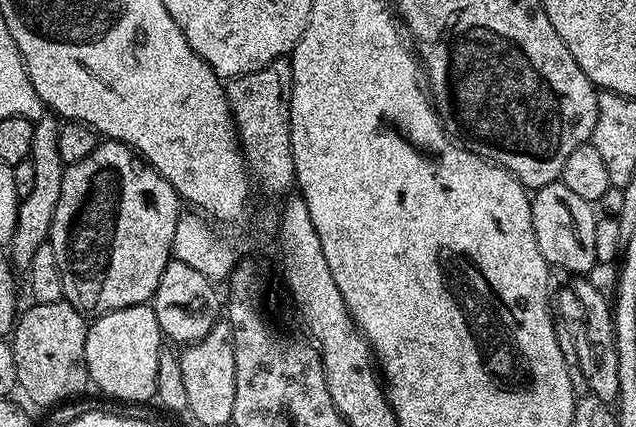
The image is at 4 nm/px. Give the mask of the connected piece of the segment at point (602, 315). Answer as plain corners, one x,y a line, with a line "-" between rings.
579,278
575,284
575,296
583,307
583,329
575,336
575,349
577,350
577,362
579,363
578,375
583,375
583,380
588,384
590,395
601,398
607,404
614,405
619,399
619,347
615,341
615,318
609,307
609,300
599,293
595,284
590,284
587,278

